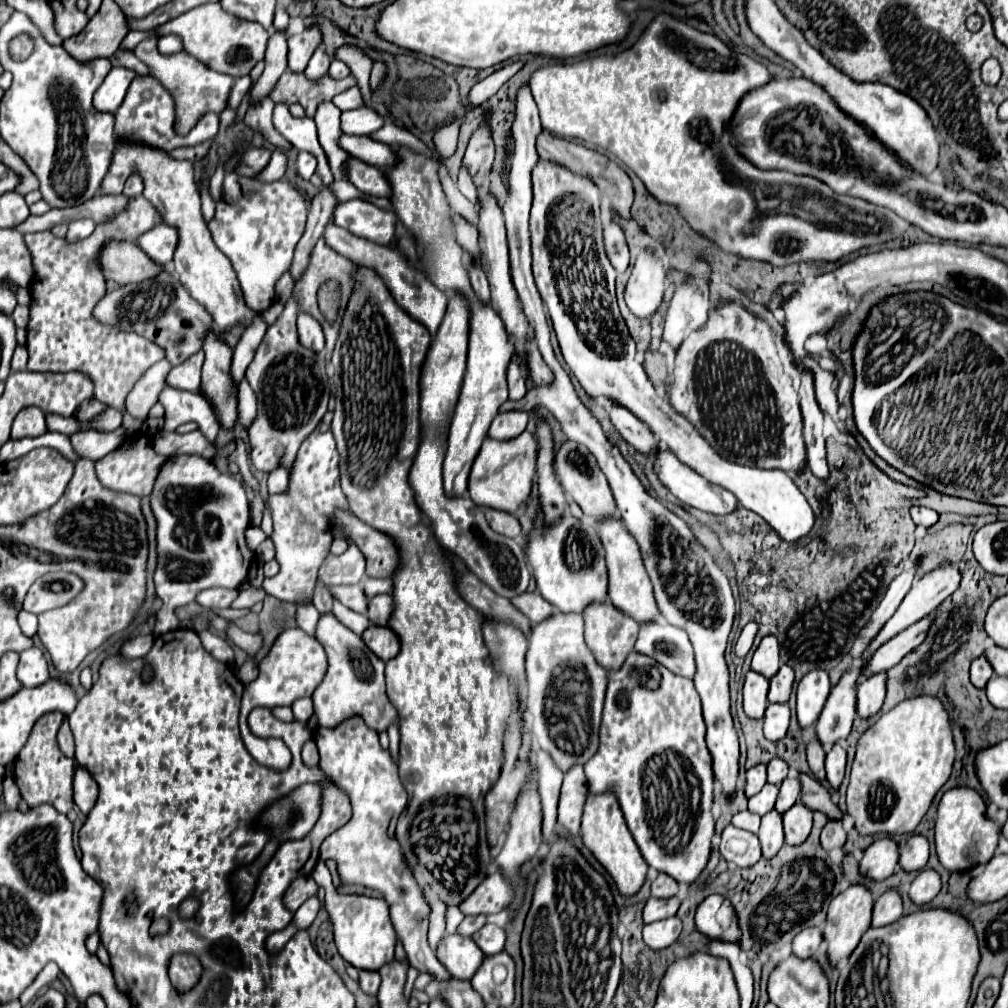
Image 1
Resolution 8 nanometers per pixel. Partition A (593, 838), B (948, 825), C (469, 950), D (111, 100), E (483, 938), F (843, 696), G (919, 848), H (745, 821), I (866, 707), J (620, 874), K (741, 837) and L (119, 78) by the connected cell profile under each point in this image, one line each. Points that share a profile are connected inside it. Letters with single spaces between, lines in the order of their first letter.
A J
B
C
D L
E
F
G
H
I
K

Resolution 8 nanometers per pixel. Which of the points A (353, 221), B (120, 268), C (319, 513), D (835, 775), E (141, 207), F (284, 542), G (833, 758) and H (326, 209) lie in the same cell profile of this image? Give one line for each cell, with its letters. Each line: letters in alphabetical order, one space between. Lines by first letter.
A
B
C F
D G
E
H

